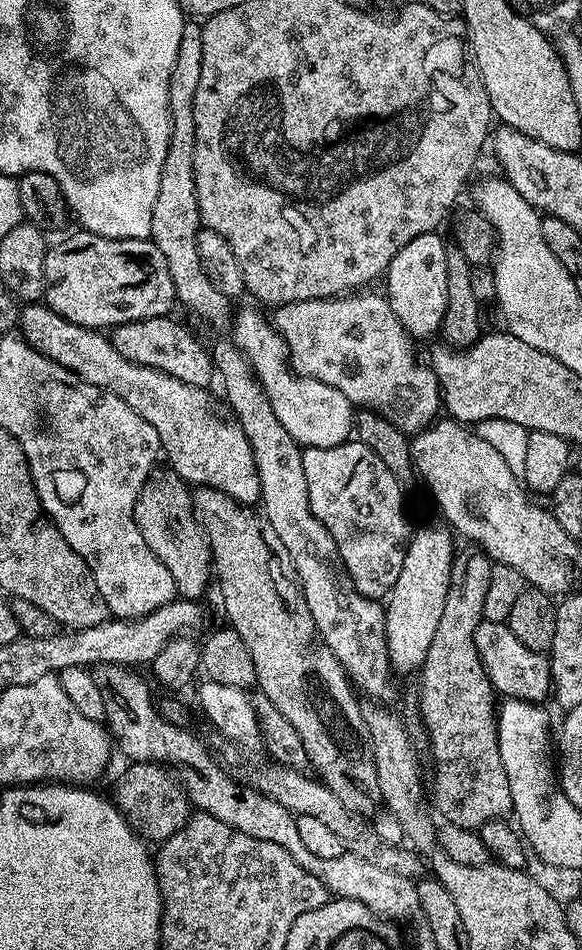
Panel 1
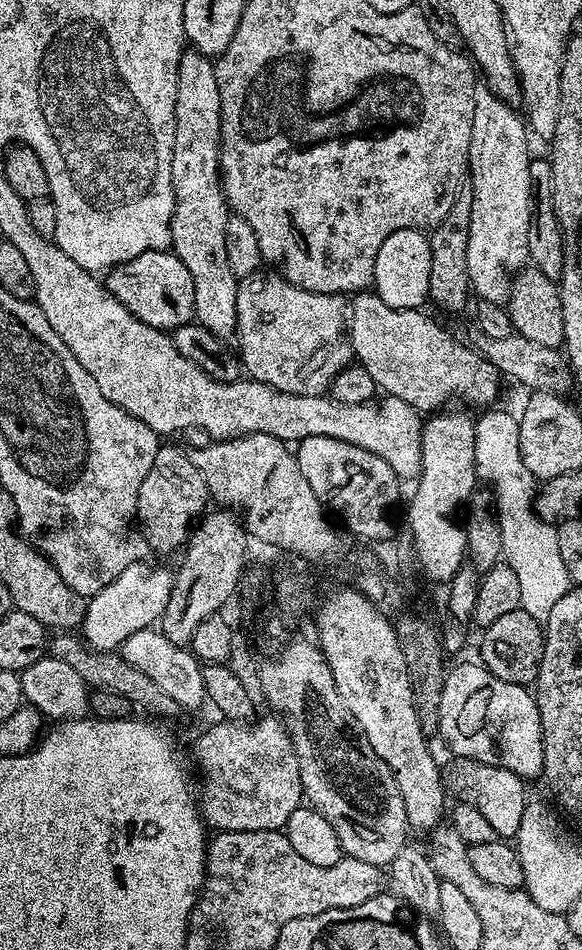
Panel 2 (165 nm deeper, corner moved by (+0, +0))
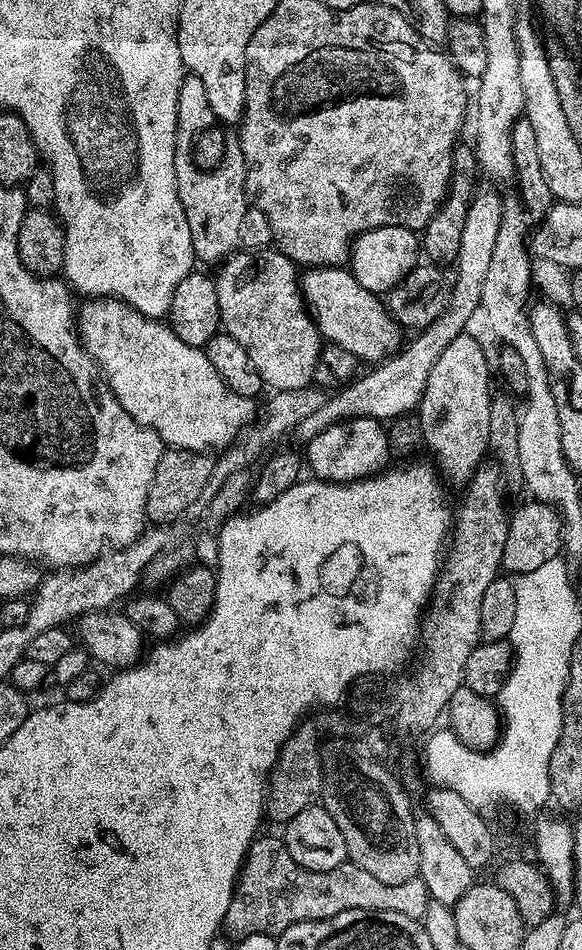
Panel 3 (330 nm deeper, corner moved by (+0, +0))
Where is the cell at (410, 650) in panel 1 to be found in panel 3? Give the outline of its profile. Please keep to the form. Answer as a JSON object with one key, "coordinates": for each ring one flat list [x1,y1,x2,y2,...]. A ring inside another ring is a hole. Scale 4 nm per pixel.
{"coordinates":[[471,334,454,338,454,342,446,346,442,358,434,362,434,370,430,370,418,409,423,447,432,451,431,459,442,472,444,467,443,475,448,475,459,486,467,485,477,466,490,452,488,443,493,393,488,392,488,364,490,368,490,360,484,357,483,346]]}

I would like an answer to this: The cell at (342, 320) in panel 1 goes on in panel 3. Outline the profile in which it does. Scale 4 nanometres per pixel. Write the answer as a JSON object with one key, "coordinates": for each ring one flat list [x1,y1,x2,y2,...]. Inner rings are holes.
{"coordinates":[[240,250,223,261,218,271,214,279,223,331,246,350,265,385,278,392,309,387,322,337,304,303,298,265,279,250]]}

